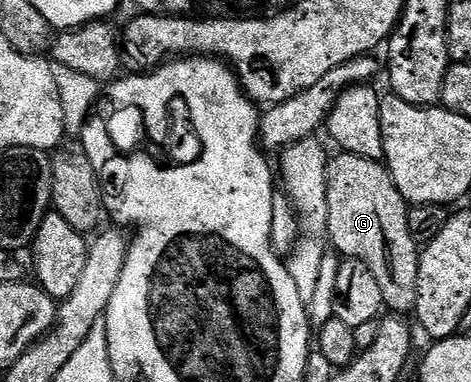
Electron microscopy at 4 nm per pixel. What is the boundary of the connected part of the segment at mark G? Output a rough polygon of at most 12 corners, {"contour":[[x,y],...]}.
{"contour":[[380,161],[328,162],[327,240],[416,307],[410,205]]}

